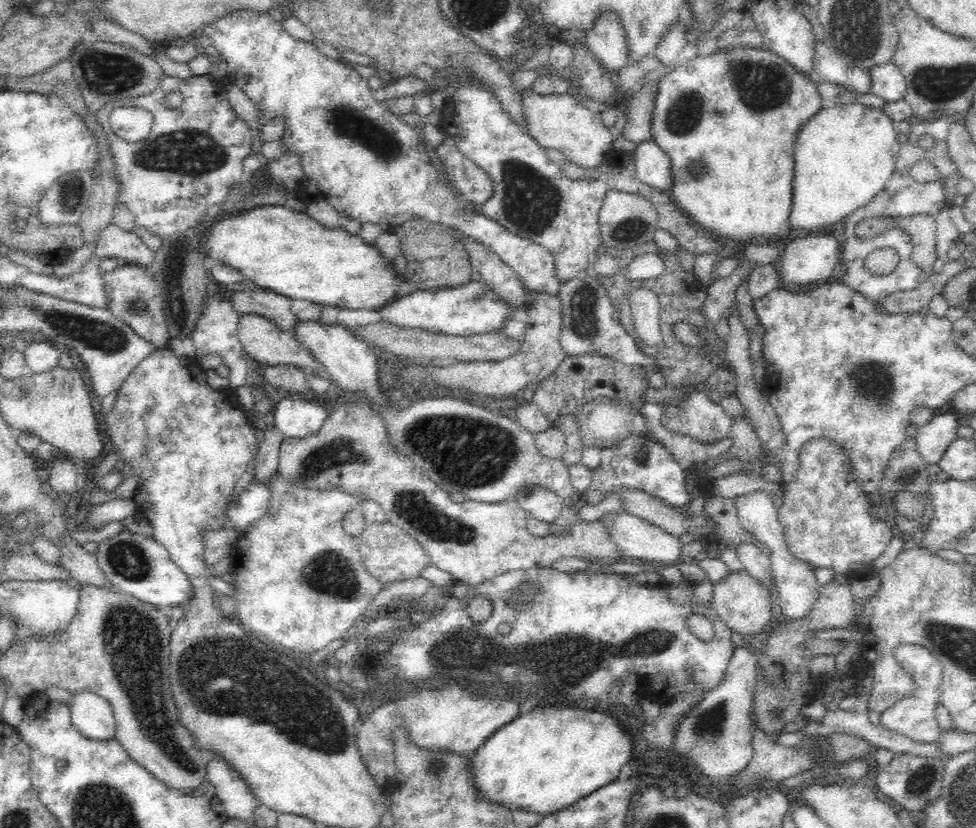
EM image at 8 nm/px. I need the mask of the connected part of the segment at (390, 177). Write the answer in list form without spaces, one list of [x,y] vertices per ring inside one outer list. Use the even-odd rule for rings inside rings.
[[[244,6],[238,8],[238,10],[230,10],[228,14],[224,14],[224,16],[216,18],[216,20],[212,20],[212,22],[205,23],[200,29],[199,34],[207,35],[212,40],[211,44],[218,49],[222,60],[227,63],[227,67],[229,68],[228,72],[236,73],[236,84],[239,84],[243,87],[243,89],[246,89],[245,93],[255,103],[255,106],[257,106],[257,108],[263,112],[263,115],[266,117],[268,122],[270,122],[270,118],[274,118],[276,114],[283,114],[283,118],[285,118],[286,123],[286,130],[284,130],[284,136],[282,136],[281,140],[283,140],[287,146],[286,151],[296,152],[299,154],[299,161],[301,162],[303,168],[301,181],[293,192],[293,194],[299,197],[299,199],[309,202],[320,199],[329,201],[333,198],[344,198],[346,194],[350,194],[350,198],[354,198],[354,202],[350,202],[350,208],[358,206],[356,216],[348,212],[350,208],[336,208],[336,210],[341,213],[342,216],[352,216],[352,218],[360,218],[360,214],[362,214],[362,224],[366,224],[366,222],[376,222],[376,224],[380,224],[383,232],[391,231],[392,227],[396,227],[398,224],[402,224],[402,222],[406,222],[406,220],[414,218],[414,216],[420,216],[422,219],[426,219],[429,222],[431,221],[445,224],[446,226],[457,229],[459,232],[461,232],[461,234],[467,234],[468,236],[475,238],[478,242],[481,242],[482,244],[492,248],[492,250],[495,250],[497,256],[499,256],[506,264],[509,264],[513,268],[513,271],[520,279],[522,286],[526,288],[526,291],[530,295],[535,293],[556,295],[560,290],[560,287],[564,284],[564,280],[559,278],[559,275],[557,274],[555,258],[553,257],[551,251],[546,250],[546,248],[544,248],[544,246],[542,246],[540,243],[532,242],[529,238],[522,238],[518,234],[512,234],[506,226],[502,226],[498,221],[484,216],[483,212],[477,211],[477,209],[470,206],[464,206],[462,200],[455,195],[456,192],[454,189],[450,189],[450,187],[446,187],[446,185],[442,183],[442,177],[436,173],[434,165],[430,165],[430,163],[428,163],[429,149],[427,149],[427,147],[429,145],[422,143],[423,139],[420,136],[419,129],[411,128],[401,119],[401,117],[392,114],[390,111],[386,111],[388,110],[388,107],[373,97],[373,91],[368,86],[368,79],[360,76],[360,73],[355,69],[353,64],[346,63],[345,61],[334,61],[334,59],[326,57],[326,55],[319,51],[312,44],[312,42],[309,43],[298,40],[290,33],[286,32],[282,26],[282,23],[273,19],[268,12],[260,12],[259,10],[252,10],[251,8]]]

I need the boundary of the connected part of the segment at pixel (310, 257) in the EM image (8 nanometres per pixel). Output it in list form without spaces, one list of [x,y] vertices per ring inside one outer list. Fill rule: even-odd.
[[[285,206],[256,207],[247,213],[222,217],[211,226],[206,247],[209,262],[230,263],[259,286],[270,288],[272,292],[289,296],[291,299],[302,298],[338,309],[367,308],[379,312],[398,298],[398,286],[407,282],[407,275],[400,276],[394,266],[394,260],[388,260],[375,244],[366,244],[360,235],[349,234],[341,226],[324,226],[304,210],[296,211]]]

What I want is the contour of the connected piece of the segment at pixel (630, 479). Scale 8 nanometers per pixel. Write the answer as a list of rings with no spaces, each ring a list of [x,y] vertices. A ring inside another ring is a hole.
[[[646,427],[640,432],[630,431],[624,438],[620,438],[618,443],[610,444],[605,450],[610,452],[610,463],[616,473],[618,487],[644,491],[675,508],[689,505],[692,497],[687,488],[686,465],[678,462],[672,452],[666,451],[663,442],[655,438]]]

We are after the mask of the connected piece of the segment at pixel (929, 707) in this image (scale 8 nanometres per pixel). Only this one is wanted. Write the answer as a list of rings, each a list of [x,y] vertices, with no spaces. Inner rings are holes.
[[[920,644],[900,645],[893,651],[893,656],[913,676],[917,691],[910,694],[902,704],[894,705],[881,713],[881,723],[888,730],[901,732],[904,736],[916,742],[934,743],[940,734],[940,728],[935,717],[938,702],[938,686],[944,674],[942,663]]]

